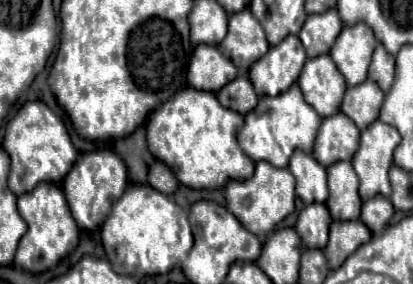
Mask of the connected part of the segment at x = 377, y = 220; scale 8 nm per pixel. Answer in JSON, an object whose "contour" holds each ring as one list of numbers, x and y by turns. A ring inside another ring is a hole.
{"contour":[[374,197,372,201,364,201,360,219,364,221,364,225,368,225,368,229,374,235,380,235,392,215,394,215,394,207,392,207,390,199]]}

